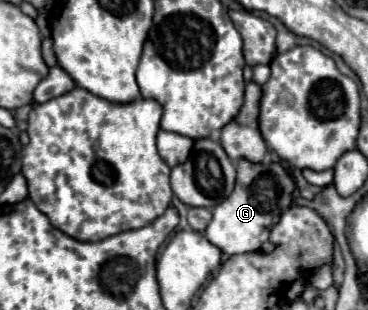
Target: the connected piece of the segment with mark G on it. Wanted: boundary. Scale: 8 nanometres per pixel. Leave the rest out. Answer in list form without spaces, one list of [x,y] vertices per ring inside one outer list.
[[[238,158],[236,170],[238,176],[234,192],[214,208],[210,226],[206,228],[206,238],[228,256],[260,250],[270,236],[270,228],[280,220],[282,212],[294,204],[292,192],[296,186],[290,172],[280,162],[254,164]]]

